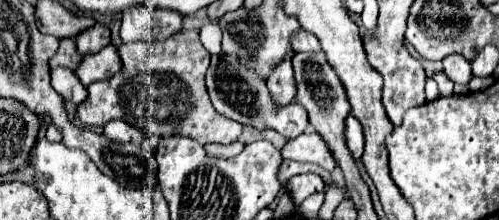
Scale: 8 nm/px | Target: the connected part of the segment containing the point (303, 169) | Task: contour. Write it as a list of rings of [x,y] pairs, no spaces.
[[[291,160],[282,161],[278,172],[278,178],[281,183],[285,185],[288,180],[293,176],[309,172],[320,175],[322,179],[324,179],[324,182],[326,183],[327,187],[328,185],[332,185],[332,183],[338,185],[332,180],[330,173],[320,167],[319,165],[313,163],[301,163]]]

